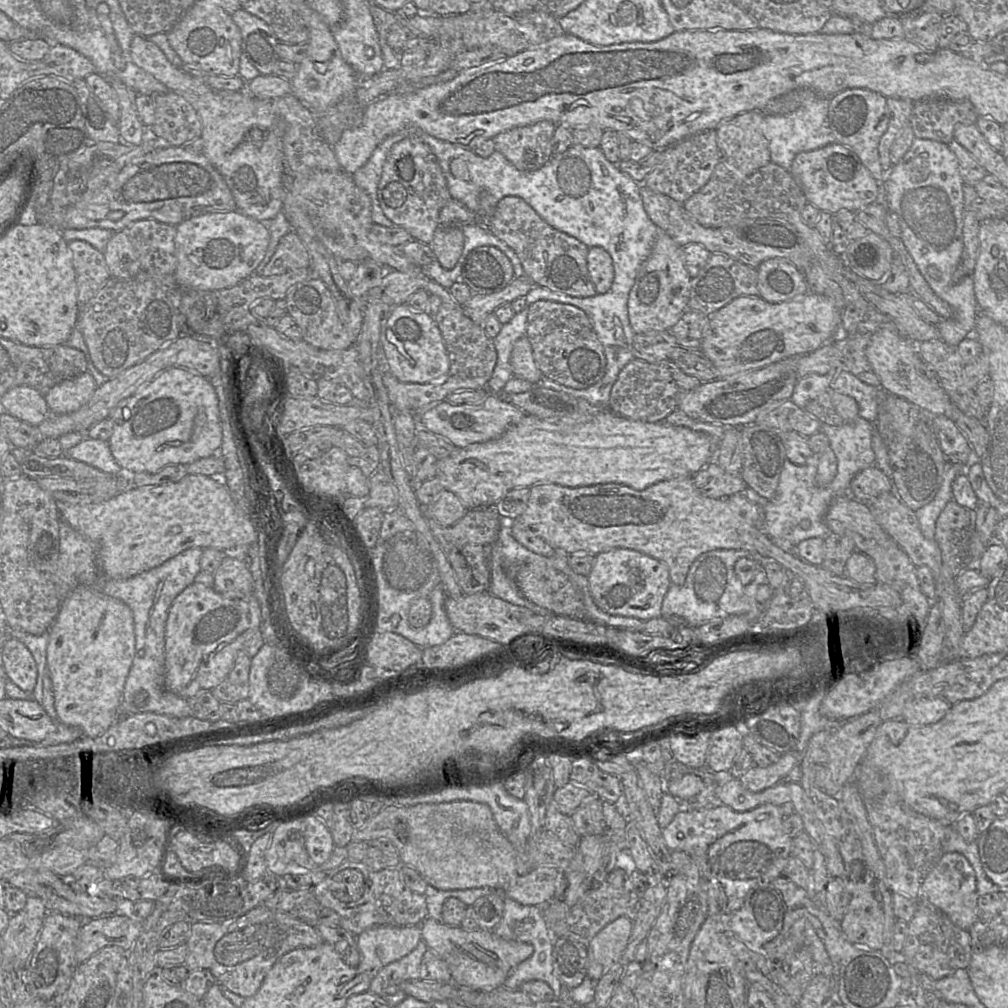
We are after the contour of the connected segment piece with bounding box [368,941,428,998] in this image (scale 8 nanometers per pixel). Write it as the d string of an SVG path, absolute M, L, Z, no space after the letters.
M421 941L408 955L381 968L372 979L368 991L383 998L385 994L382 990L395 995L402 982L420 979L421 963L427 951L427 945Z

